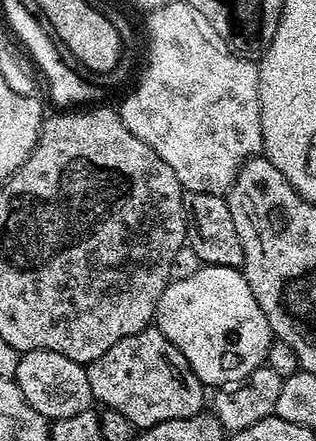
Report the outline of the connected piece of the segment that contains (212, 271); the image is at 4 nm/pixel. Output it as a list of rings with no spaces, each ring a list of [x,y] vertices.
[[[205,264],[197,267],[197,272],[189,276],[173,279],[156,307],[155,327],[160,329],[174,346],[190,362],[194,374],[204,385],[235,386],[247,380],[255,368],[261,367],[268,359],[268,351],[273,342],[272,328],[266,322],[266,314],[258,306],[258,298],[250,290],[243,271],[238,268]]]

